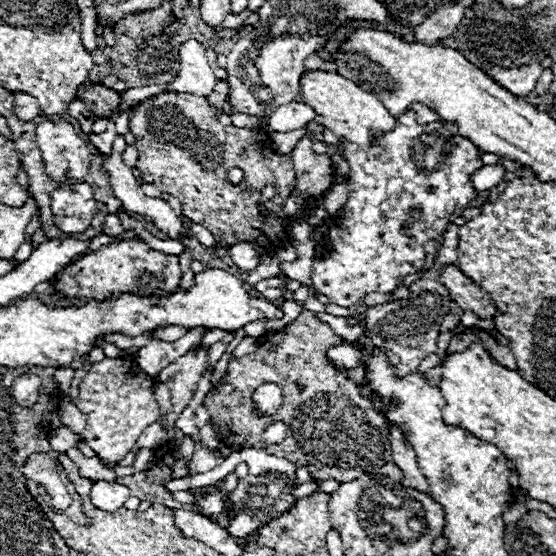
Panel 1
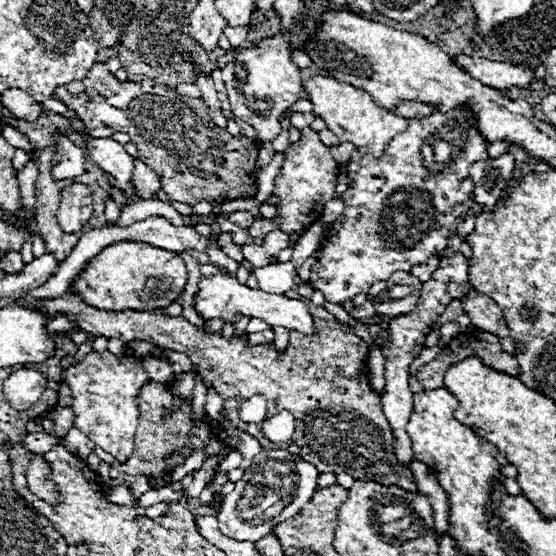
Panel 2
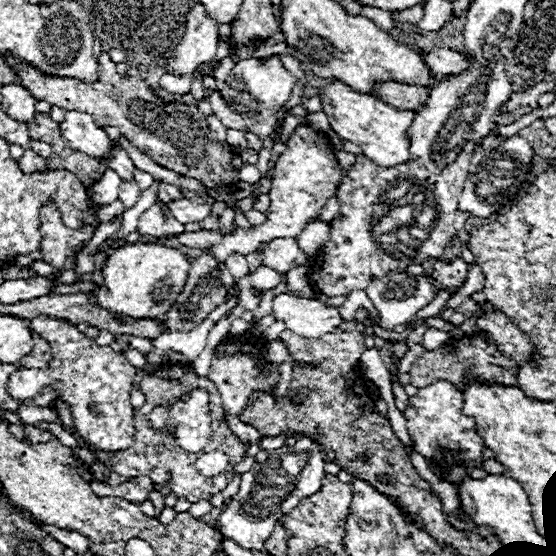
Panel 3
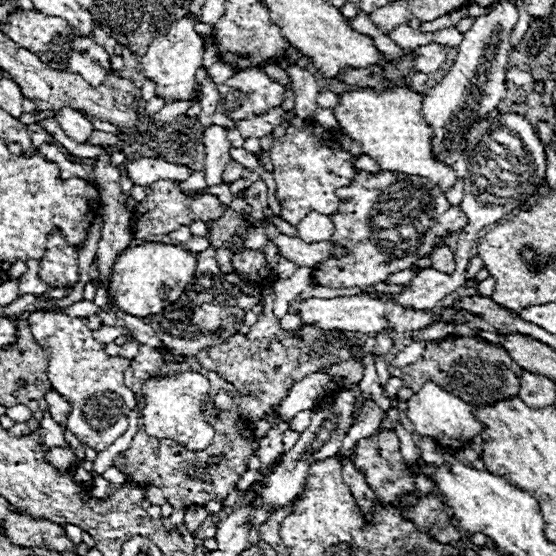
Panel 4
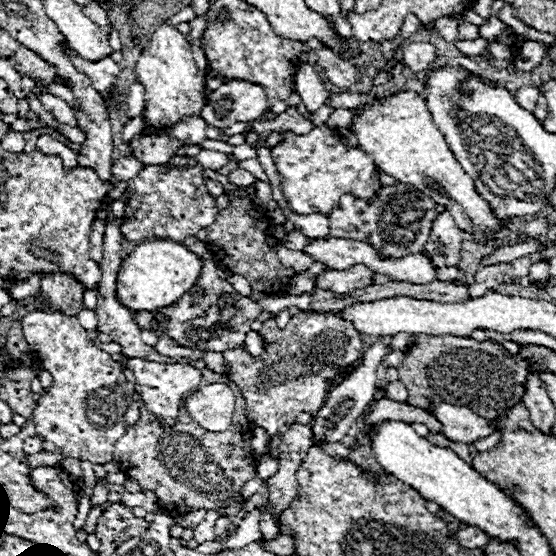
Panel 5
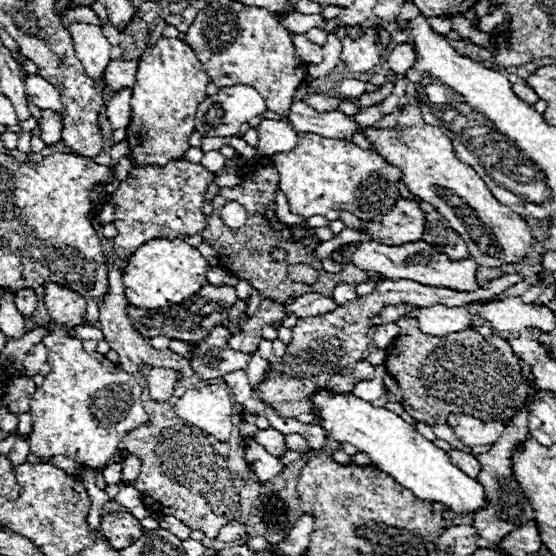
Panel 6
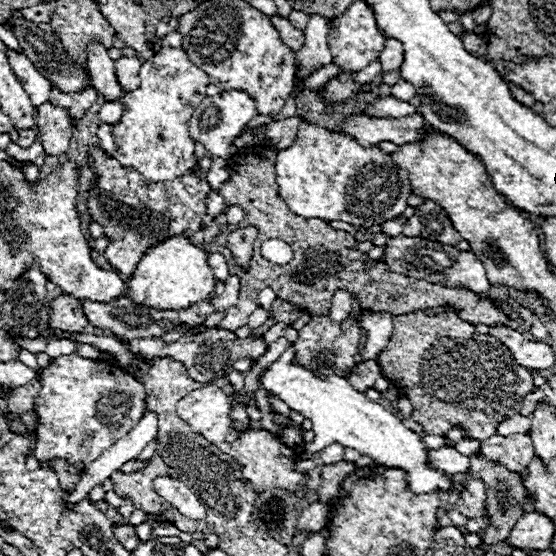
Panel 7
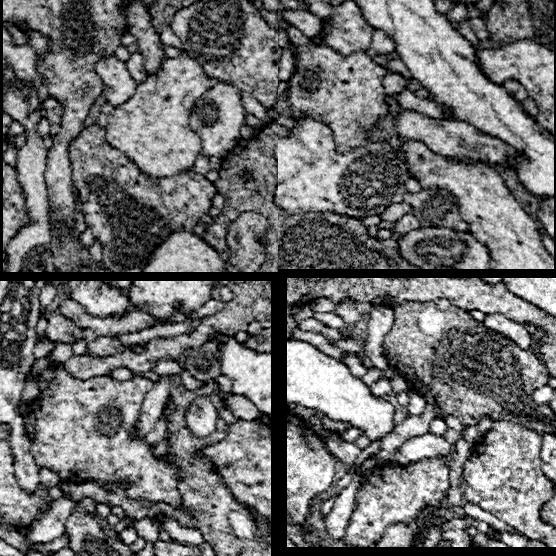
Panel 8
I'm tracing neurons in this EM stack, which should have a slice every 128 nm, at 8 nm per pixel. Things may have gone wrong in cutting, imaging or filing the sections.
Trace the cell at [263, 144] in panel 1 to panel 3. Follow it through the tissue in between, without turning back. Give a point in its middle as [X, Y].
[175, 136]

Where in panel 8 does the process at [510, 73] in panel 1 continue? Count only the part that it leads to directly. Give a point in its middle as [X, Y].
[382, 44]

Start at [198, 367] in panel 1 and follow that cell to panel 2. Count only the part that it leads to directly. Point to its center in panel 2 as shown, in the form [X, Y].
[160, 371]

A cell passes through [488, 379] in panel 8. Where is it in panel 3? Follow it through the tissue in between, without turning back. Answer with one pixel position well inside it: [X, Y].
[460, 361]

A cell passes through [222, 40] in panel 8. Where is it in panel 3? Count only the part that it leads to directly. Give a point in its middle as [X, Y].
[256, 23]

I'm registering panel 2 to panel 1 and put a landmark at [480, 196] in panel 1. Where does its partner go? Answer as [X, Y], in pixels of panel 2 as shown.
[480, 196]

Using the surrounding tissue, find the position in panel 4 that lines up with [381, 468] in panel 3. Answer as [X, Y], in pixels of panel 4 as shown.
[381, 468]

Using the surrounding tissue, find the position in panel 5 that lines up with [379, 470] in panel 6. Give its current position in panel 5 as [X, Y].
[379, 470]

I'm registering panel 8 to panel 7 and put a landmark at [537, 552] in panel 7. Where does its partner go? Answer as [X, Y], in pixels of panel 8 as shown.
[546, 542]

